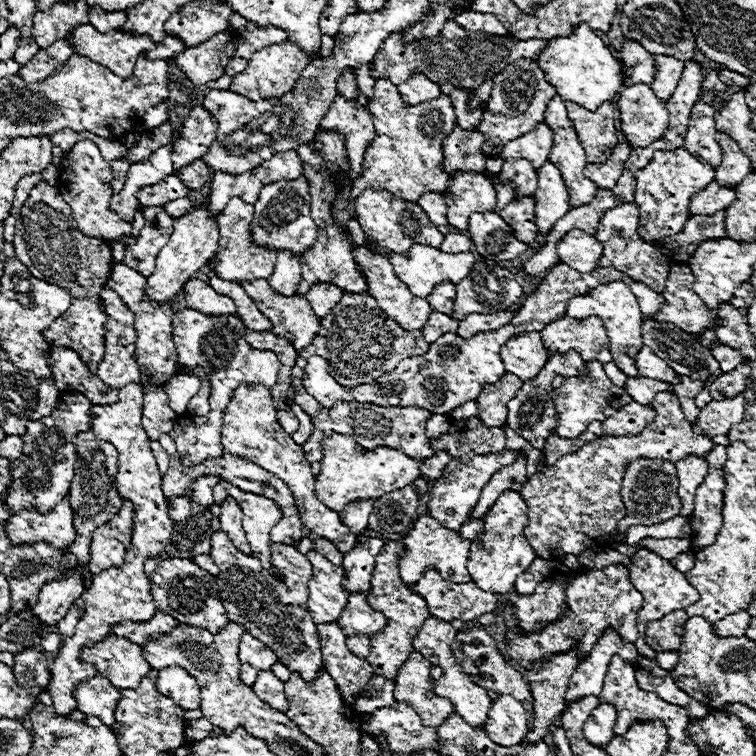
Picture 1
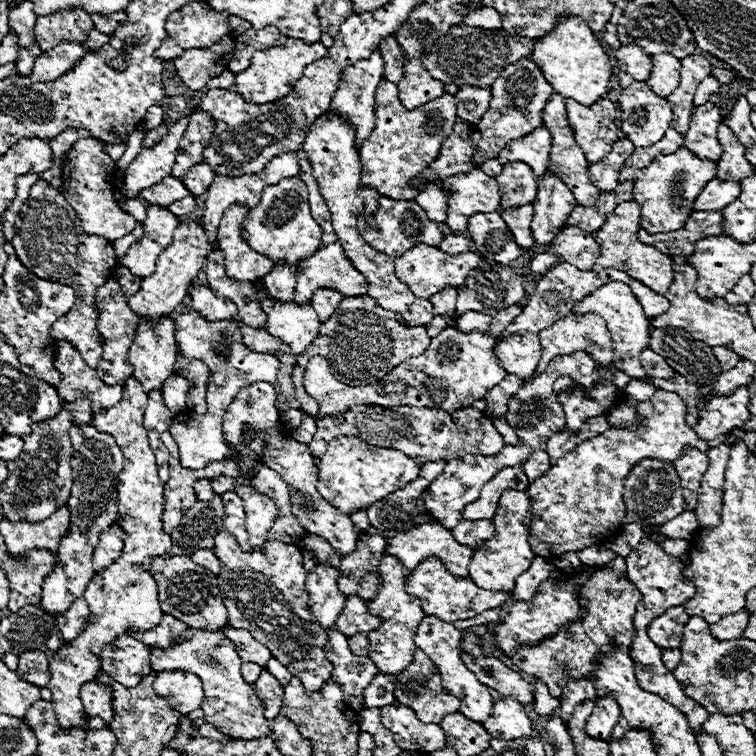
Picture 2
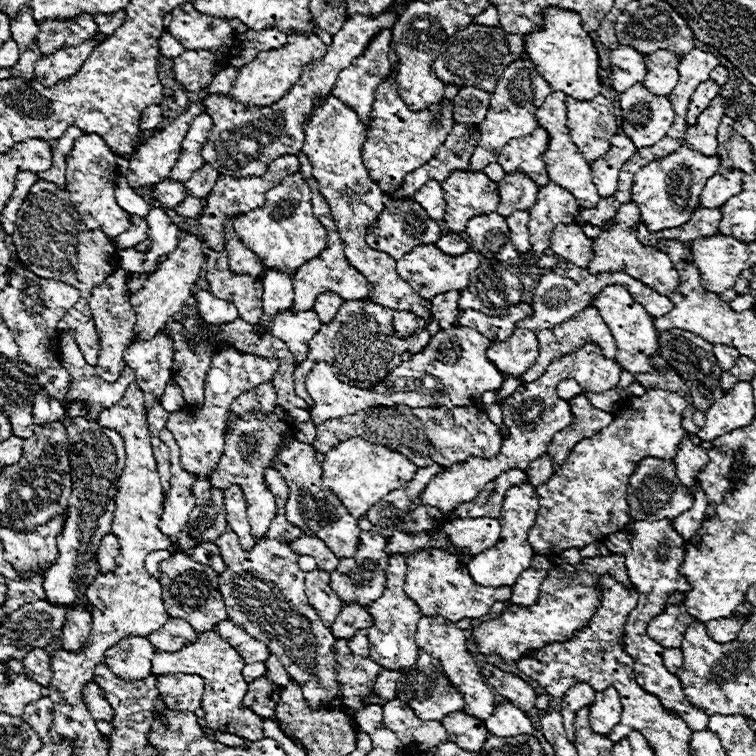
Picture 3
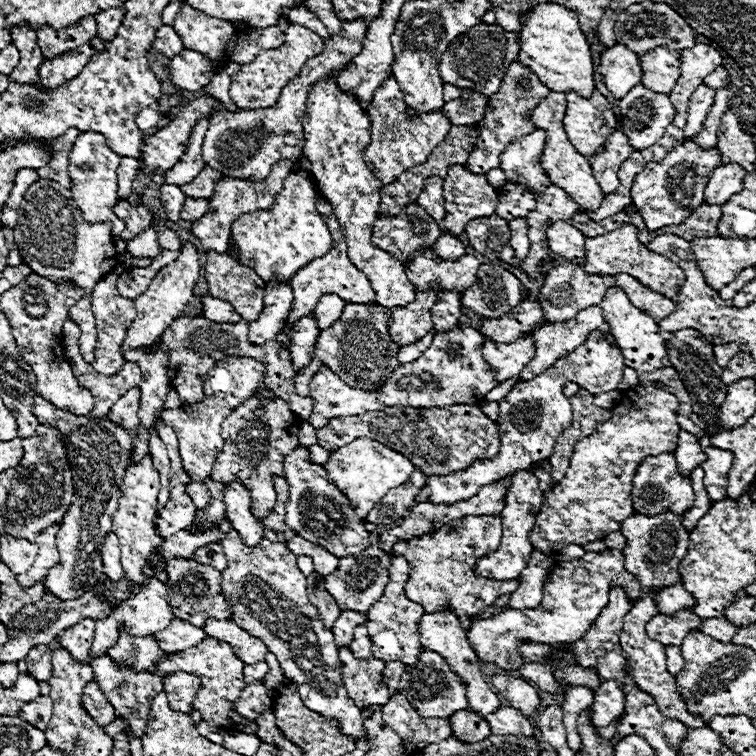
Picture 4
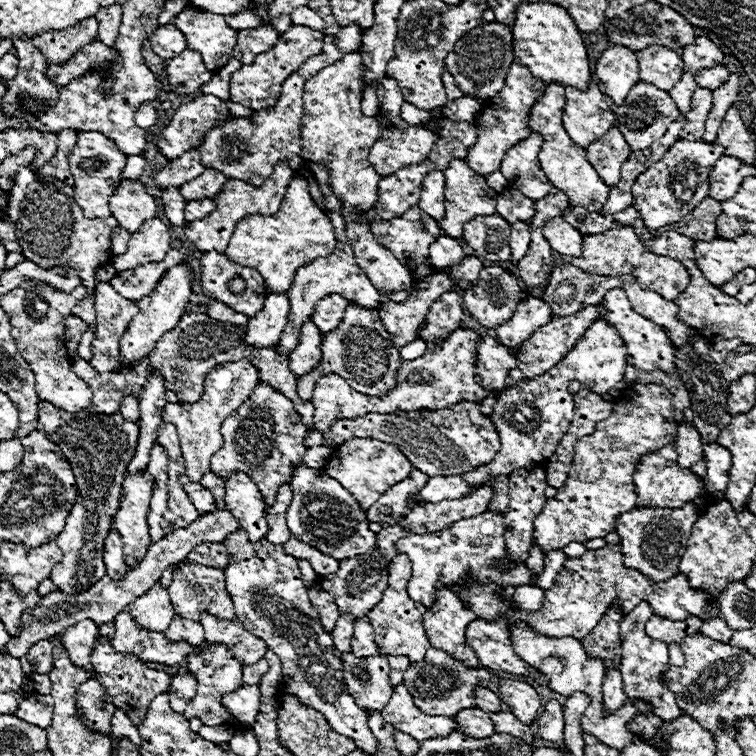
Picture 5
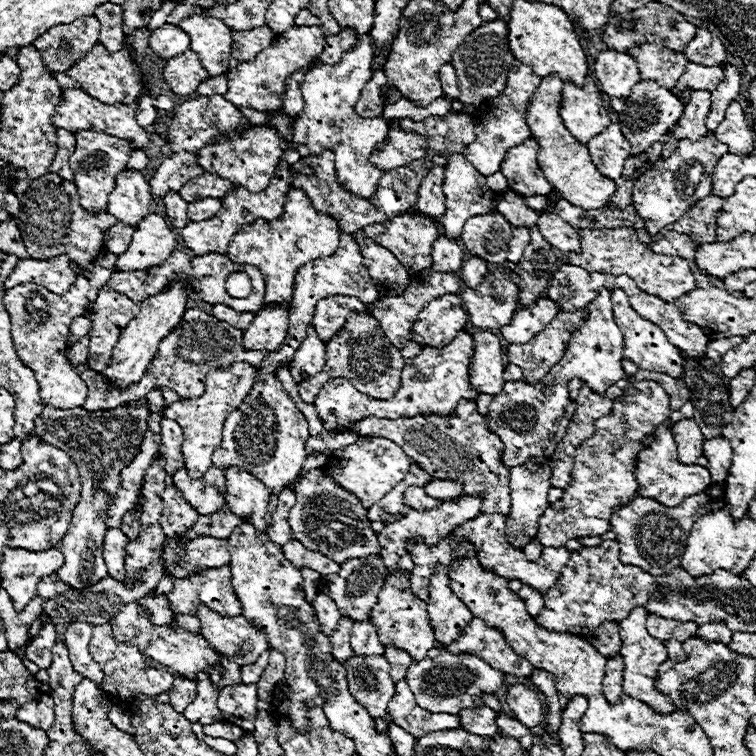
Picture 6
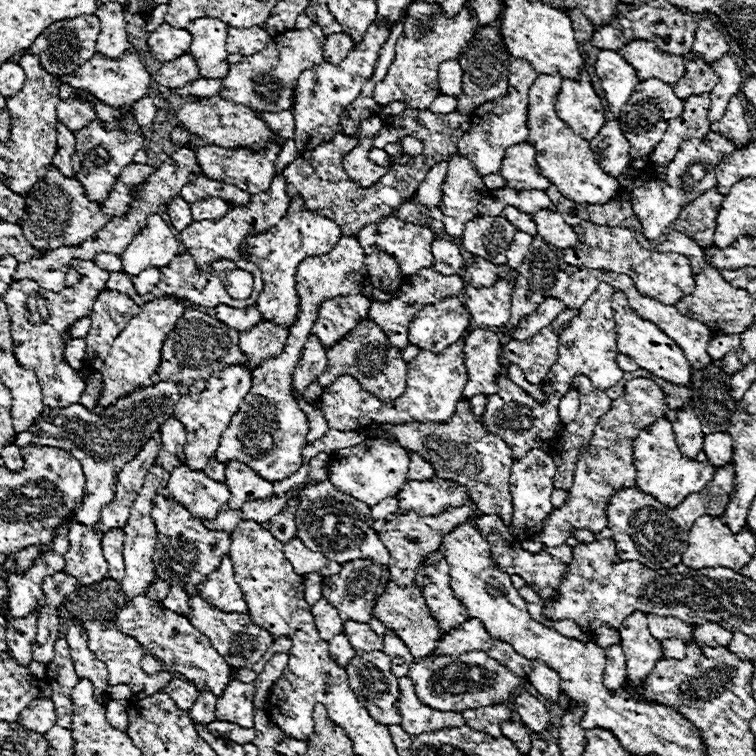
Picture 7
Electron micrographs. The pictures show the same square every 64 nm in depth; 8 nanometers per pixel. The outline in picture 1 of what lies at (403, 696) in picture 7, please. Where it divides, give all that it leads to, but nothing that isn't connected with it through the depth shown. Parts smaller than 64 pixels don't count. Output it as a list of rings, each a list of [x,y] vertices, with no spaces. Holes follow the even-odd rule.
[[[402,702],[372,712],[370,722],[362,724],[362,730],[370,736],[384,732],[390,752],[396,754],[410,754],[420,748],[436,748],[436,728],[420,724],[416,710]]]

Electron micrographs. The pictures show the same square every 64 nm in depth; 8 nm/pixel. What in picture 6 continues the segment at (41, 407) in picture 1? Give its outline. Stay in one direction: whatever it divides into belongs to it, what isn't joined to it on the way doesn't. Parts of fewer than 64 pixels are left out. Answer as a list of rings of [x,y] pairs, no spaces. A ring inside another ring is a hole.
[[[130,402],[112,412],[88,412],[84,408],[60,410],[44,406],[42,414],[36,418],[36,436],[44,442],[70,454],[78,466],[78,476],[82,482],[80,504],[72,512],[70,526],[60,540],[60,550],[64,552],[64,564],[56,570],[56,576],[70,588],[80,590],[96,584],[108,576],[106,562],[102,558],[102,544],[108,532],[106,508],[110,508],[120,490],[120,472],[136,456],[146,430],[146,402]]]

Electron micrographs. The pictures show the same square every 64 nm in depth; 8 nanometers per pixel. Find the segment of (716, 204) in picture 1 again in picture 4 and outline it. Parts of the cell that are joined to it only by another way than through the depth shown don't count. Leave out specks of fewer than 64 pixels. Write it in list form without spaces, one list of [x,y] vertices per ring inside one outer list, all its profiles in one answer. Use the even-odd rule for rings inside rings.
[[[728,164],[716,168],[712,172],[706,190],[704,190],[704,202],[706,204],[724,204],[730,196],[742,190],[742,178],[746,176],[744,168],[738,164]]]

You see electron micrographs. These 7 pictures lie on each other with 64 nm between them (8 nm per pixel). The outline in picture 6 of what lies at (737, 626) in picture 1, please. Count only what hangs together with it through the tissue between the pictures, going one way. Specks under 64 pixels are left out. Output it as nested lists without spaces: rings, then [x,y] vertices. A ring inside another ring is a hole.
[[[714,622],[714,624],[700,624],[698,626],[698,636],[712,640],[712,642],[722,642],[722,644],[730,644],[732,640],[732,630],[722,624],[722,622]]]

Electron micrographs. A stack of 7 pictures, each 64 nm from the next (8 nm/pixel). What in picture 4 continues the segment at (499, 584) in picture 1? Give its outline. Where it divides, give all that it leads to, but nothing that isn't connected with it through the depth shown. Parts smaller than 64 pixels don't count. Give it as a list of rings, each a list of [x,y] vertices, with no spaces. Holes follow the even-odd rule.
[[[534,468],[530,470],[524,470],[524,472],[516,472],[514,474],[516,480],[512,482],[512,486],[508,488],[508,494],[506,494],[506,504],[504,504],[504,510],[500,514],[502,518],[502,526],[504,526],[504,532],[502,532],[502,542],[498,546],[496,552],[490,552],[486,556],[482,556],[476,564],[474,564],[474,572],[480,576],[480,578],[494,578],[494,580],[514,580],[520,576],[520,572],[528,566],[528,560],[530,560],[530,554],[532,554],[532,544],[528,540],[528,534],[534,526],[534,520],[536,520],[536,514],[540,512],[542,508],[542,490],[538,488],[538,478],[534,476]]]

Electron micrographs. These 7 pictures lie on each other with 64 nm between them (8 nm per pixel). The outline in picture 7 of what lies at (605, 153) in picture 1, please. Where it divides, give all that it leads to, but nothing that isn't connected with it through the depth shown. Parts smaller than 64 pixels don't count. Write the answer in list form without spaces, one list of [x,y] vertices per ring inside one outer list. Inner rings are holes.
[[[586,70],[580,74],[580,82],[568,78],[562,80],[556,98],[556,112],[560,120],[564,120],[584,140],[592,140],[592,136],[596,136],[596,132],[606,124],[602,100],[594,92]]]

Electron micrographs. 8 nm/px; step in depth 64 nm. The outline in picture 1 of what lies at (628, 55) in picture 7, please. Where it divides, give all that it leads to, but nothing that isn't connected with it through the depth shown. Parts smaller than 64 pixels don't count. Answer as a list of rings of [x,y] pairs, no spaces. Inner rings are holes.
[[[654,56],[656,60],[656,80],[652,82],[652,90],[656,92],[656,96],[660,100],[668,100],[668,96],[672,96],[676,84],[682,78],[682,70],[684,70],[684,62],[674,58],[674,56]]]

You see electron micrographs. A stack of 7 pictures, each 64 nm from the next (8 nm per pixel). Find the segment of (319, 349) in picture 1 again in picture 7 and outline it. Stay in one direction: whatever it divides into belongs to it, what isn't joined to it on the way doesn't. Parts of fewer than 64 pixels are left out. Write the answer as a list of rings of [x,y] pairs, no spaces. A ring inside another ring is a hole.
[[[366,318],[366,320],[360,320],[354,330],[350,330],[340,342],[336,342],[328,350],[328,368],[316,382],[308,386],[304,392],[304,398],[307,402],[314,401],[321,390],[332,383],[332,380],[348,374],[348,376],[354,376],[364,390],[372,392],[380,400],[394,400],[406,388],[406,372],[408,372],[406,368],[408,366],[402,360],[400,350],[388,342],[380,326],[376,326],[370,318]]]

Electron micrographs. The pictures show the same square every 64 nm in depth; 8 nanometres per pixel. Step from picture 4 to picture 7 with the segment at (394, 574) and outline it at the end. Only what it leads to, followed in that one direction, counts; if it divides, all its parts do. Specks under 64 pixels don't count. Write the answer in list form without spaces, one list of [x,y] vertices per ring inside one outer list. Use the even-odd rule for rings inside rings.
[[[388,580],[388,584],[384,586],[384,594],[376,600],[374,618],[378,618],[386,630],[392,630],[410,650],[410,654],[420,660],[424,656],[428,656],[432,650],[436,650],[436,644],[440,642],[440,628],[438,622],[430,616],[428,606],[424,604],[422,592],[414,586],[400,586],[394,580]]]

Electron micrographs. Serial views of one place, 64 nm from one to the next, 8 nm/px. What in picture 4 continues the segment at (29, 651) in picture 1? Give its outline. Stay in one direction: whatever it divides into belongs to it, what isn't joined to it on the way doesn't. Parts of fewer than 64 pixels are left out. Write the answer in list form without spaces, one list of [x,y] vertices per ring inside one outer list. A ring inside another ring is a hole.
[[[36,646],[28,656],[24,658],[28,664],[28,674],[38,682],[48,682],[52,678],[52,664],[50,664],[50,648],[48,646]]]

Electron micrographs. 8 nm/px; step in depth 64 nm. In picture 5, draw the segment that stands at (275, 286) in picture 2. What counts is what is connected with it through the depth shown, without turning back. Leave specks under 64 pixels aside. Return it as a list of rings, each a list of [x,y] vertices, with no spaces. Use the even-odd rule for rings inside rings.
[[[268,292],[264,308],[248,322],[246,338],[252,348],[274,348],[288,324],[290,300],[286,292]]]

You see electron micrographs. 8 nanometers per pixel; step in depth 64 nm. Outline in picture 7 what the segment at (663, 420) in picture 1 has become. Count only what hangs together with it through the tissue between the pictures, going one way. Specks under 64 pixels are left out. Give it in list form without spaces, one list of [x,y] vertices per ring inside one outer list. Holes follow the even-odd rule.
[[[634,378],[626,382],[626,390],[620,398],[612,400],[610,412],[606,412],[598,424],[596,434],[590,440],[590,448],[580,450],[574,484],[568,490],[568,498],[560,508],[554,508],[544,520],[542,532],[538,534],[544,546],[562,546],[572,536],[572,530],[586,528],[592,534],[602,532],[608,526],[608,504],[616,490],[636,486],[636,468],[634,468],[634,446],[632,440],[640,430],[652,426],[658,418],[664,418],[668,412],[668,402],[664,392],[654,380]]]

